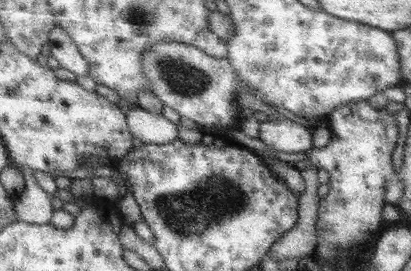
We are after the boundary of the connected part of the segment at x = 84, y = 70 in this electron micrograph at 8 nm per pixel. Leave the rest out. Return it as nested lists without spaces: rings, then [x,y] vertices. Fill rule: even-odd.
[[[60,21],[52,31],[49,45],[52,48],[52,55],[62,64],[62,67],[74,72],[77,76],[90,75],[91,62]]]

